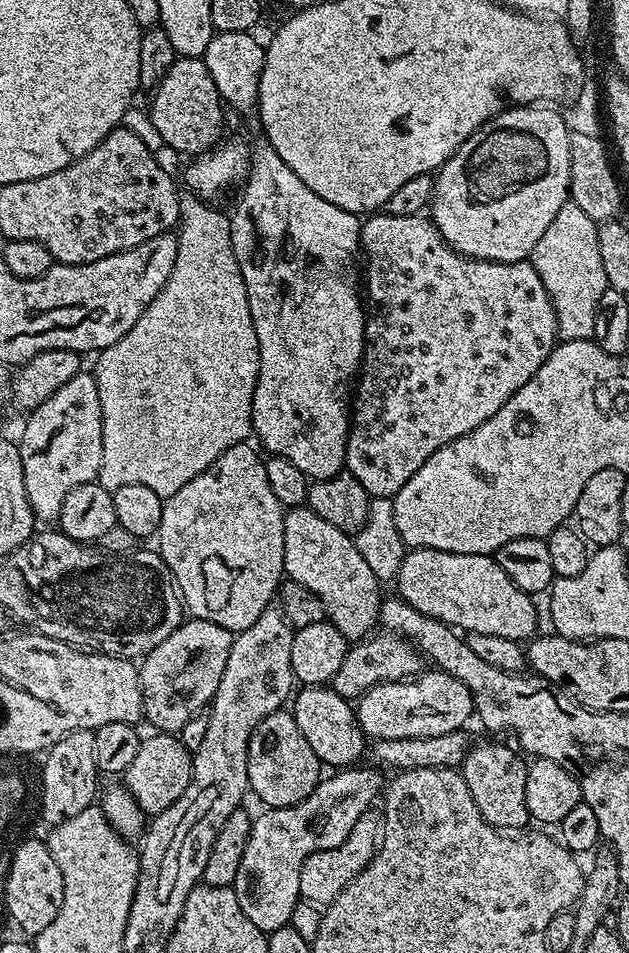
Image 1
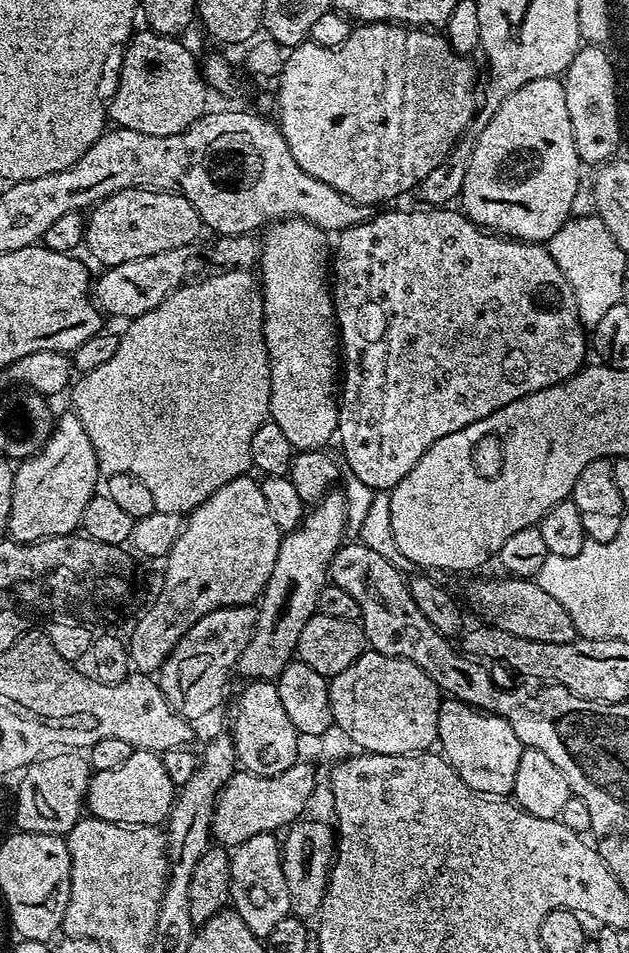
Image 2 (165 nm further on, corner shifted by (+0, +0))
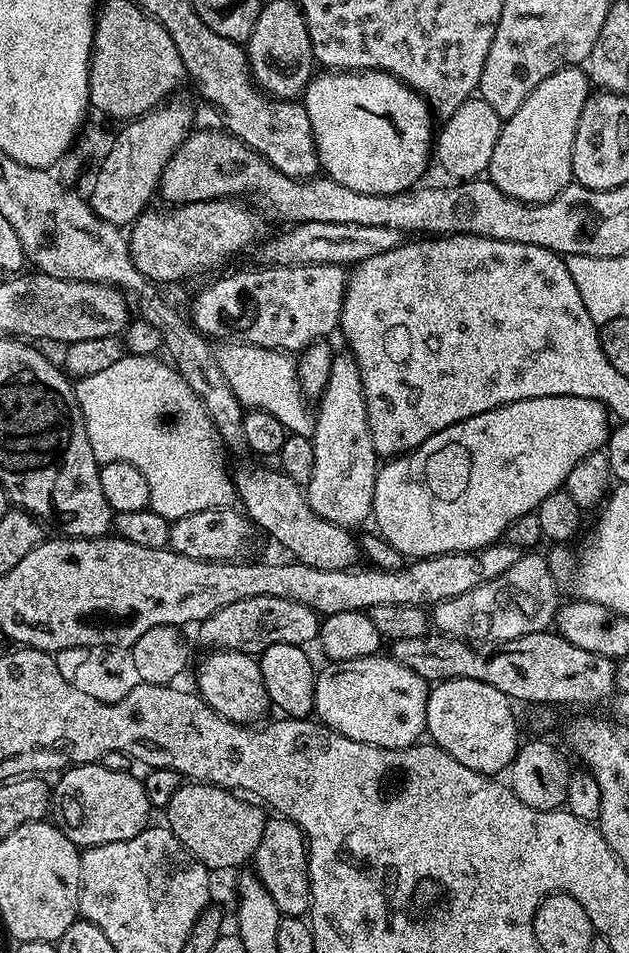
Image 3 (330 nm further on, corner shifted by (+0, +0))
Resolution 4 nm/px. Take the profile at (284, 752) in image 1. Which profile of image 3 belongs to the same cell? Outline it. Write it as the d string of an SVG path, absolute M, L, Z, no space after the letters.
M212 650L200 660L196 668L195 691L201 700L206 701L222 718L235 724L255 725L263 721L270 712L270 701L266 686L262 682L259 659L247 652L225 652Z

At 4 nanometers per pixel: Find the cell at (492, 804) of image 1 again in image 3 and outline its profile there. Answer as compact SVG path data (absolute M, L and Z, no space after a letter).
M454 678L441 680L431 685L426 702L426 732L431 743L441 748L450 758L458 758L462 766L482 773L483 776L495 777L496 772L511 769L512 759L516 757L518 739L516 740L516 716L512 713L513 701L502 690L474 678Z

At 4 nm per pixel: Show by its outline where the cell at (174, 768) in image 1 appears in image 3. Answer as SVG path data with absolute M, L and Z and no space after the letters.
M100 762L63 769L58 776L60 781L51 789L51 823L81 850L134 838L149 827L148 815L153 809L146 798L143 779L132 775L131 771L106 770Z

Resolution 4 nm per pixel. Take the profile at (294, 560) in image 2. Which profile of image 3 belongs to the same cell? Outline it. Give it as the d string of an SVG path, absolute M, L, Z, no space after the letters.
M351 354L343 355L333 355L330 376L326 378L323 394L318 397L317 404L320 405L315 405L314 408L316 425L314 434L310 438L314 446L314 474L308 479L306 495L310 510L314 510L314 514L326 518L326 522L334 522L340 528L352 530L355 529L355 524L360 524L364 519L372 516L378 457L374 450L374 442L370 438L360 371Z

